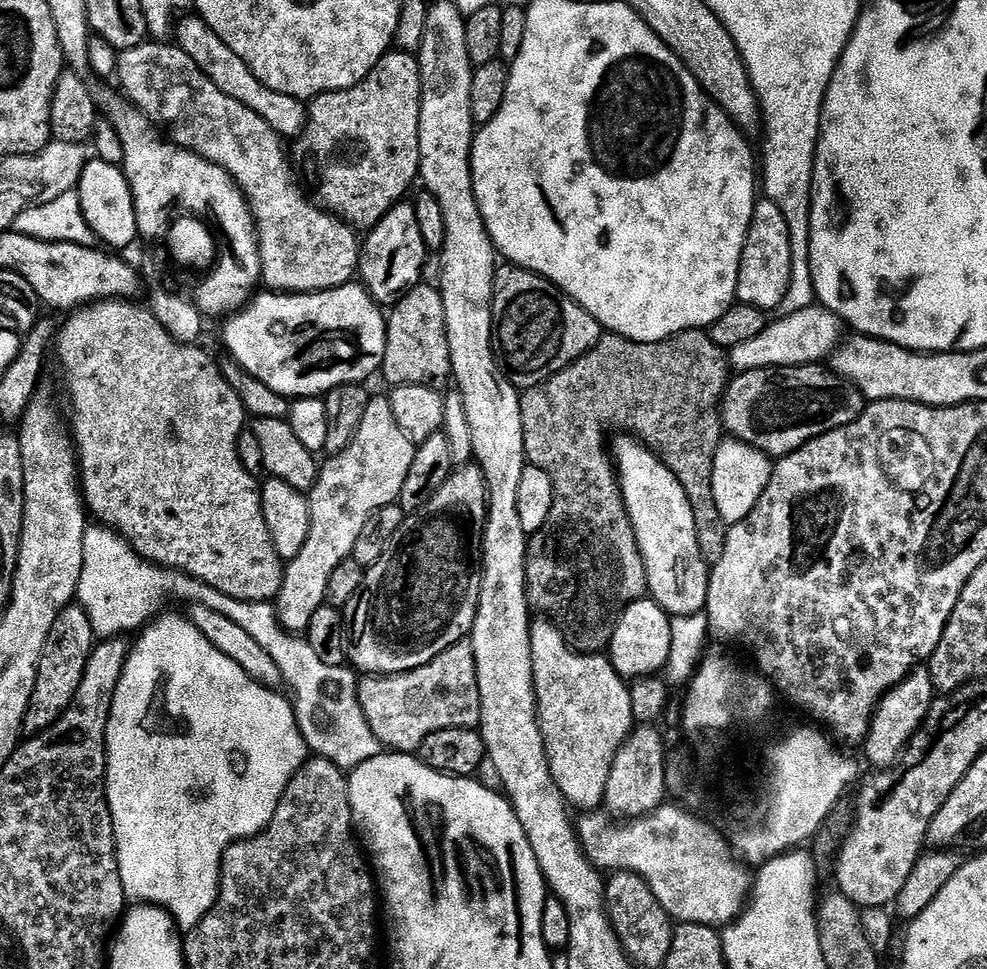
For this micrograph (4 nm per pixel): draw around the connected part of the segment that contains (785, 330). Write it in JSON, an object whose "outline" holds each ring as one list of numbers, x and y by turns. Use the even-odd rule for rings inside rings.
{"outline":[[823,306,800,309,796,313,781,315,777,319,773,319,767,324,762,330,762,334,750,338,750,342,742,342,730,349,730,364,737,373,758,370,759,368,789,368,803,364,820,364,827,361,842,343,842,335,840,336,842,321,840,317,835,316,830,309]]}

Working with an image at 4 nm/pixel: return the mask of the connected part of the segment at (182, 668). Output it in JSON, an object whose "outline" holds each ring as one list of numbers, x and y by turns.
{"outline":[[164,616,153,619,139,633,140,641,131,645,128,659,124,661,124,672,112,695,112,711,108,713,108,809,114,822,116,835,116,857,124,877,124,890,133,901,155,904,163,908,176,921,181,929,191,930,204,919,215,904,220,891,220,861,225,850,240,840,257,836,267,828,274,818,276,807,288,788,296,771,309,759,310,749,304,742,300,728,296,723,293,705,282,697,275,696,271,687,258,684,226,654,222,654,213,644,196,629,188,618]]}

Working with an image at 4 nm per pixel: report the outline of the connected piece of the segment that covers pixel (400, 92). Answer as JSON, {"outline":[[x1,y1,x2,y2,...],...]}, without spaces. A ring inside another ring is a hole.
{"outline":[[395,50,389,51,385,54,373,68,371,74,365,78,361,84,355,84,353,88,349,88,347,92,325,92,324,95,315,97,311,101,310,107,307,109,307,125,303,129,302,141,304,140,304,180,309,184,310,187,316,188,316,200,321,204,323,211,325,213,331,214,336,218,343,218,349,225,361,224,364,230,370,230,372,227,380,221,380,219,387,214,392,208,394,202,400,202,405,199,404,191,411,186,412,183,417,183,418,177,420,175,420,61,415,55,412,56,408,52,395,52]]}

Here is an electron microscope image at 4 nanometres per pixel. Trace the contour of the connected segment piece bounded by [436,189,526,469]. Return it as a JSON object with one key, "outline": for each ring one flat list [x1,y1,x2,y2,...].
{"outline":[[469,190,468,196,460,200,460,204,448,204,444,196,436,197,436,201,442,206,443,222,446,224,443,246,439,251,440,256,440,281,438,287,443,299,444,324,447,326,448,353,451,356,452,378,456,380,455,387,462,397,463,406,468,418,468,425,472,434,473,455,475,461,482,466,492,462,494,458,502,460,502,464,512,462,523,469,526,464,524,454,524,431,522,430,523,405,519,394,510,388,506,394,500,388,500,382,496,374,498,361,492,350,492,298,496,289,496,260,498,253,495,245,488,237,484,220,476,202,473,190]]}

